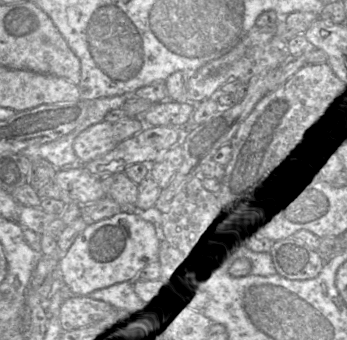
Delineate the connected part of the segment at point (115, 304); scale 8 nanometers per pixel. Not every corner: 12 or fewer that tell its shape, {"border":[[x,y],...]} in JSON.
{"border":[[121,282],[88,295],[136,318],[147,306],[133,282]]}

